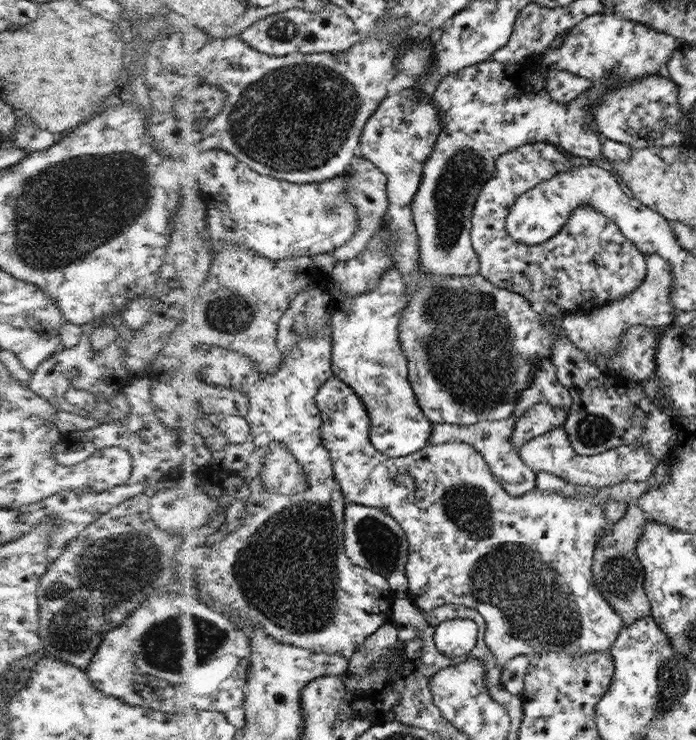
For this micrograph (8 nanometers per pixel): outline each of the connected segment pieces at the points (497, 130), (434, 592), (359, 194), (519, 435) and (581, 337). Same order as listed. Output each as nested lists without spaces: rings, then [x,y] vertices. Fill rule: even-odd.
[[[612,13],[596,14],[572,27],[564,37],[563,43],[554,50],[544,49],[542,53],[534,54],[517,63],[488,60],[452,72],[441,79],[434,94],[431,95],[431,100],[438,105],[439,114],[443,119],[443,130],[439,134],[435,150],[432,151],[432,158],[426,164],[423,186],[420,187],[413,204],[415,223],[421,236],[421,263],[425,272],[433,277],[448,278],[454,275],[469,277],[480,271],[478,253],[475,252],[471,240],[471,216],[479,192],[494,174],[495,163],[504,152],[514,150],[523,144],[540,142],[557,144],[571,155],[590,161],[601,159],[603,140],[596,129],[591,104],[607,92],[609,86],[613,84],[613,78],[621,82],[657,74],[662,64],[668,64],[677,46],[678,42],[674,37],[654,30],[648,25],[628,21]],[[551,68],[587,78],[591,82],[589,91],[566,104],[552,100],[546,89],[547,81],[541,76],[541,72]]]
[[[334,376],[320,391],[317,396],[320,412],[323,414],[323,435],[327,447],[331,449],[331,455],[335,462],[340,485],[343,492],[352,503],[365,504],[366,506],[378,507],[391,514],[403,527],[409,536],[411,544],[409,550],[409,563],[407,564],[407,575],[409,576],[411,596],[413,603],[425,612],[432,612],[434,608],[442,605],[462,605],[478,611],[486,621],[485,644],[495,655],[495,660],[499,661],[502,668],[506,663],[514,659],[515,656],[534,656],[539,652],[610,652],[615,640],[619,638],[619,632],[623,631],[622,620],[619,613],[612,608],[612,605],[602,596],[596,588],[593,577],[593,554],[597,542],[608,530],[607,518],[605,516],[605,506],[601,503],[601,496],[609,496],[614,500],[621,500],[633,504],[637,498],[652,489],[652,484],[668,483],[670,481],[670,469],[663,462],[658,463],[658,468],[654,472],[653,479],[644,482],[627,482],[616,484],[608,488],[598,489],[599,495],[584,495],[576,497],[564,492],[528,492],[522,496],[512,496],[499,484],[498,478],[491,471],[490,465],[483,459],[483,455],[470,444],[465,442],[447,442],[446,444],[430,444],[420,452],[412,453],[410,456],[392,458],[380,449],[376,448],[372,440],[371,426],[372,414],[368,409],[366,400],[360,396],[344,378]],[[402,478],[412,478],[412,486],[409,481]]]
[[[360,156],[357,161],[350,166],[348,173],[350,174],[350,177],[347,177],[349,195],[353,203],[358,207],[360,215],[359,231],[354,235],[350,243],[345,244],[343,247],[340,247],[337,252],[334,252],[333,255],[338,261],[356,258],[370,246],[377,230],[383,228],[385,216],[390,206],[389,194],[387,191],[389,183],[388,177],[383,173],[381,168],[378,168],[378,166],[374,164],[374,161]]]
[[[538,403],[532,406],[526,414],[522,414],[520,422],[512,434],[512,444],[515,448],[522,447],[530,439],[546,434],[553,428],[566,422],[567,413],[550,403]]]
[[[647,254],[647,275],[644,277],[641,285],[633,292],[629,292],[625,298],[616,300],[615,304],[608,303],[600,308],[592,308],[588,311],[578,312],[576,314],[565,315],[562,320],[561,330],[563,334],[572,341],[578,349],[583,349],[587,359],[592,361],[596,355],[610,355],[612,350],[616,349],[621,342],[621,336],[629,329],[639,324],[647,328],[668,327],[672,324],[675,315],[678,313],[671,301],[671,292],[673,291],[673,276],[671,264],[664,260],[660,255]]]

